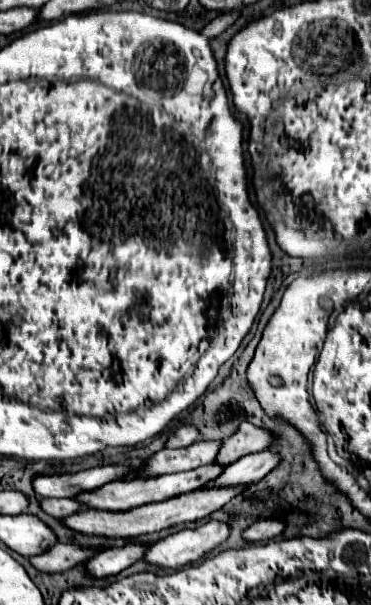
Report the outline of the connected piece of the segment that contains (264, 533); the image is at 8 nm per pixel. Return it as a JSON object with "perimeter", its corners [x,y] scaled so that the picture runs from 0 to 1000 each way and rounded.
{"perimeter":[[[714,858],[714,861],[687,861],[660,881],[655,888],[677,898],[693,898],[693,894],[725,894],[747,884],[757,884],[768,878],[768,868],[757,868],[757,861],[747,858]]]}

